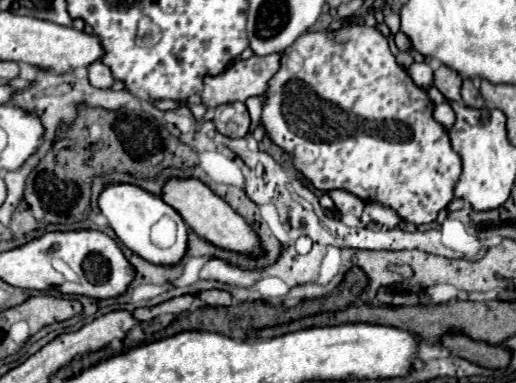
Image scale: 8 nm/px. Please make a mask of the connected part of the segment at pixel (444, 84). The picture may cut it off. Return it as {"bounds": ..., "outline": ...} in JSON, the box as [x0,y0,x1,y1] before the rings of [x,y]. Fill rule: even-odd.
{"bounds":[434,65,462,101],"outline":[[[442,65],[440,69],[436,69],[434,71],[434,85],[440,89],[440,93],[448,101],[462,101],[462,97],[460,97],[462,77],[454,69],[448,69],[446,65]]]}

